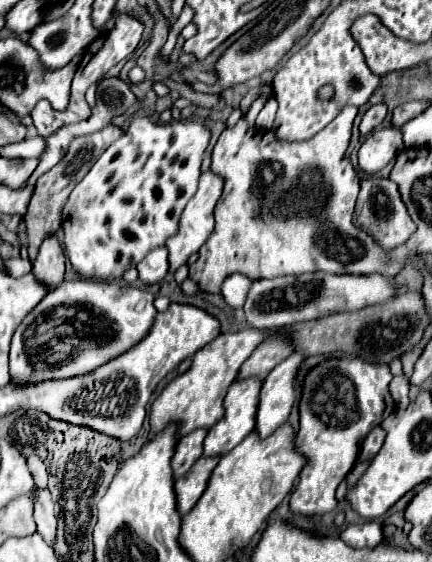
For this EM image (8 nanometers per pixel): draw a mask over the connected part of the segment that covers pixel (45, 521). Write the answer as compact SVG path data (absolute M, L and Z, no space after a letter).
M33 489L35 493L35 523L37 533L45 539L47 545L55 545L57 535L57 517L53 511L53 501L47 489Z

